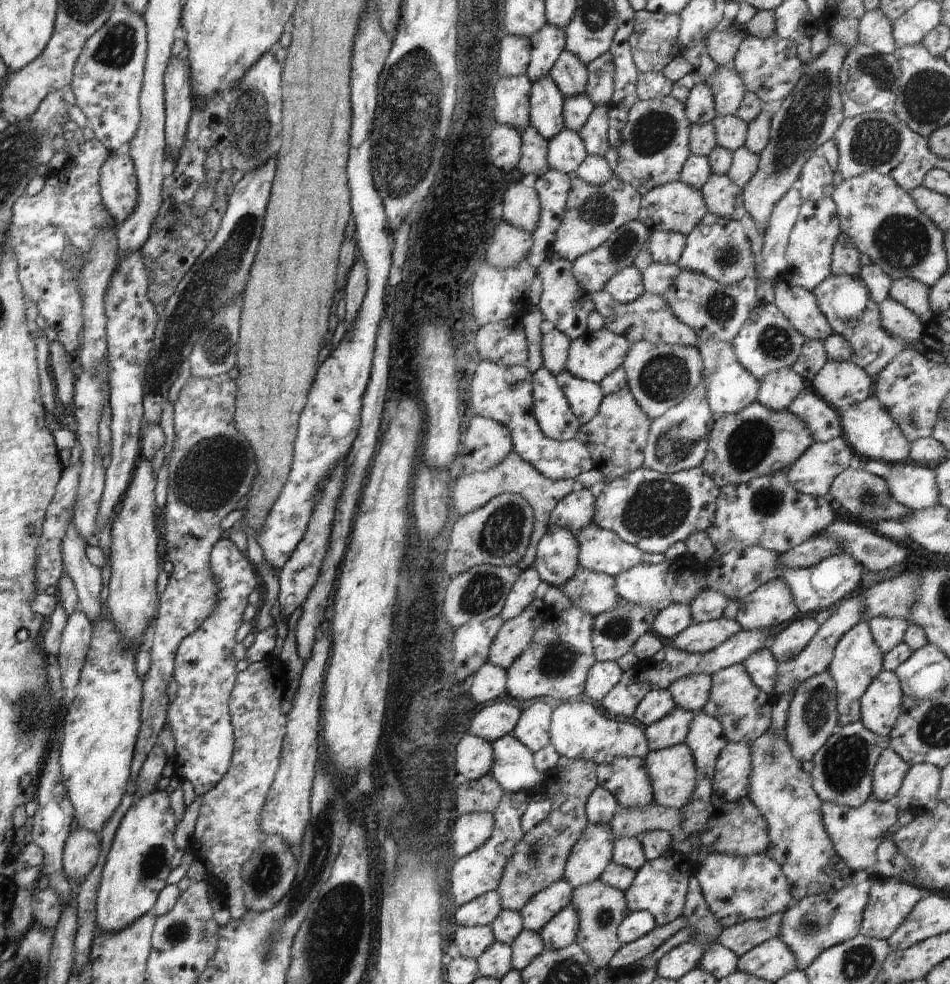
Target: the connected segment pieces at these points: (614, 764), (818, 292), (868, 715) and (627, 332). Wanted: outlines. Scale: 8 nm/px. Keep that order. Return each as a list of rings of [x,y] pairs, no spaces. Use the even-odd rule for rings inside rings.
[[[607,757],[597,765],[597,786],[614,795],[624,809],[643,809],[655,802],[645,758]]]
[[[830,274],[818,284],[813,293],[818,308],[827,318],[833,332],[842,335],[850,343],[853,350],[850,361],[862,368],[870,378],[875,378],[901,350],[916,349],[922,354],[928,354],[920,341],[906,343],[901,338],[890,336],[890,333],[882,328],[879,304],[871,299],[864,281],[859,275]]]
[[[882,671],[860,699],[862,724],[874,734],[888,737],[901,713],[903,692],[892,671]]]
[[[604,290],[591,293],[591,301],[596,312],[602,314],[604,327],[618,336],[623,336],[630,344],[636,341],[650,341],[655,345],[664,343],[672,346],[697,347],[700,342],[694,329],[674,316],[663,296],[645,292],[631,303],[620,303]]]

